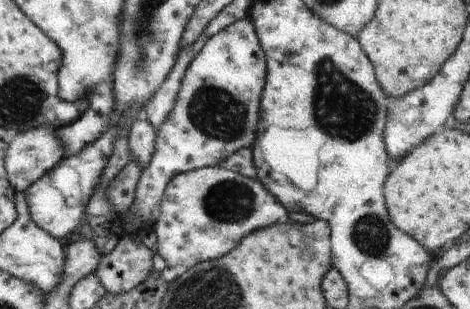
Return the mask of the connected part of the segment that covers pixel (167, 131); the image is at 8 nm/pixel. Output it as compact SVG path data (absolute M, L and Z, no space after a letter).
M249 17L234 21L207 40L183 76L175 107L156 131L152 163L141 171L133 205L121 215L120 231L124 232L117 233L133 235L140 225L155 225L164 189L173 176L217 166L230 153L254 144L267 72L265 54Z

